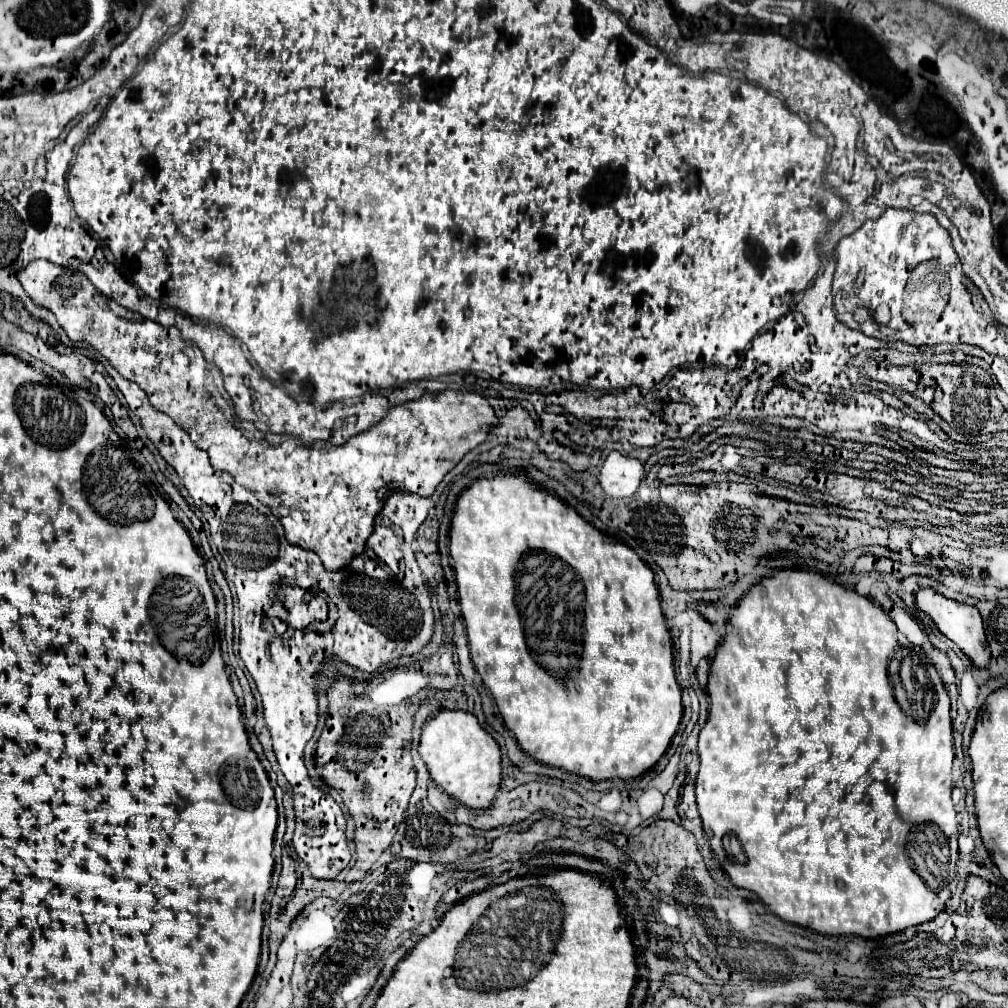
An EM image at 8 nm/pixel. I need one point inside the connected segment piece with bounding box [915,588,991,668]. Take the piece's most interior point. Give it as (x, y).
(963, 624)

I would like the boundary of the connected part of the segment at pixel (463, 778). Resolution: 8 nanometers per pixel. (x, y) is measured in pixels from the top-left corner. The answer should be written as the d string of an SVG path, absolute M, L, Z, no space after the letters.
M439 710L421 732L419 754L429 768L433 782L463 806L487 810L501 784L501 750L469 712Z

